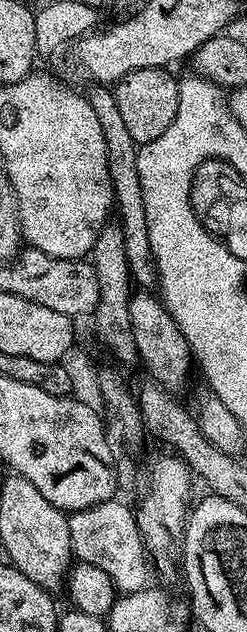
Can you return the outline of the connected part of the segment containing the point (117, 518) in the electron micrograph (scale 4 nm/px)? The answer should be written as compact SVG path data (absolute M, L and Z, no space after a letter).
M120 498L105 500L72 513L69 516L69 529L74 557L82 564L99 566L99 570L111 578L118 593L140 592L150 583L151 564L139 534L136 511L130 505L128 508Z

